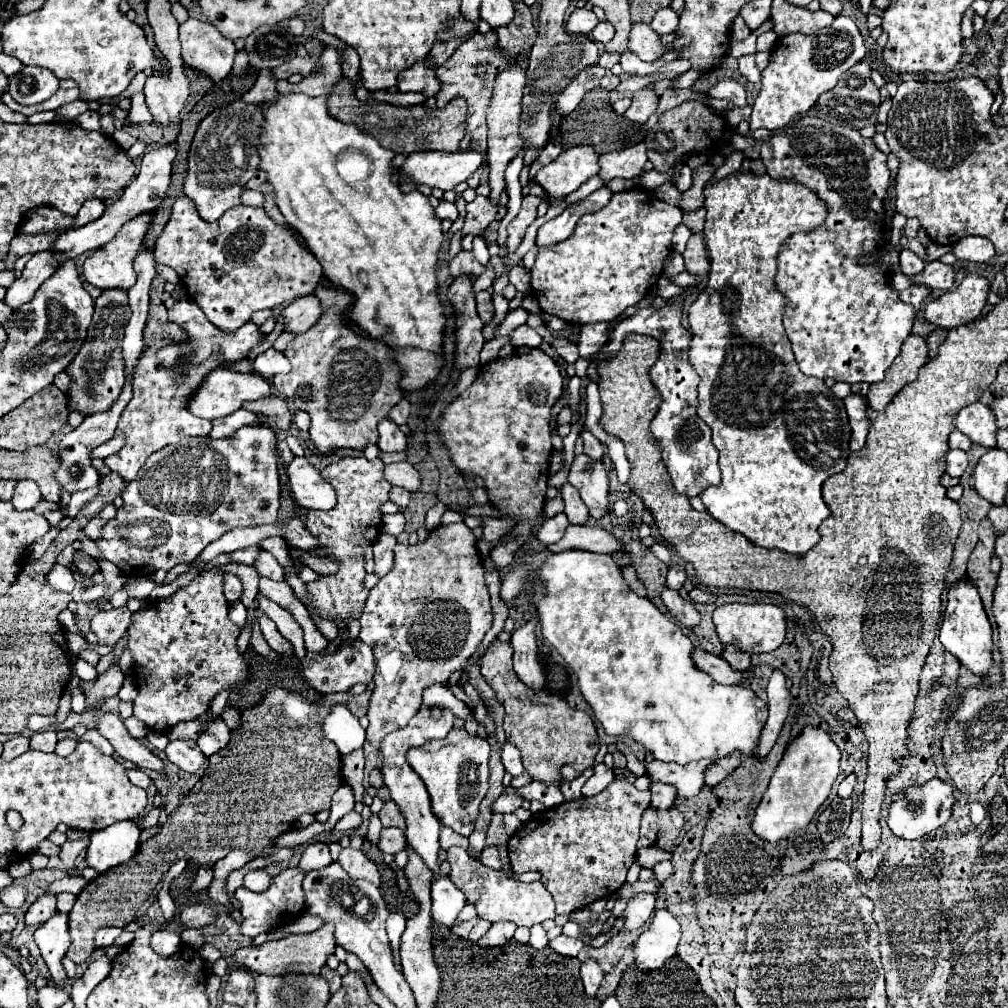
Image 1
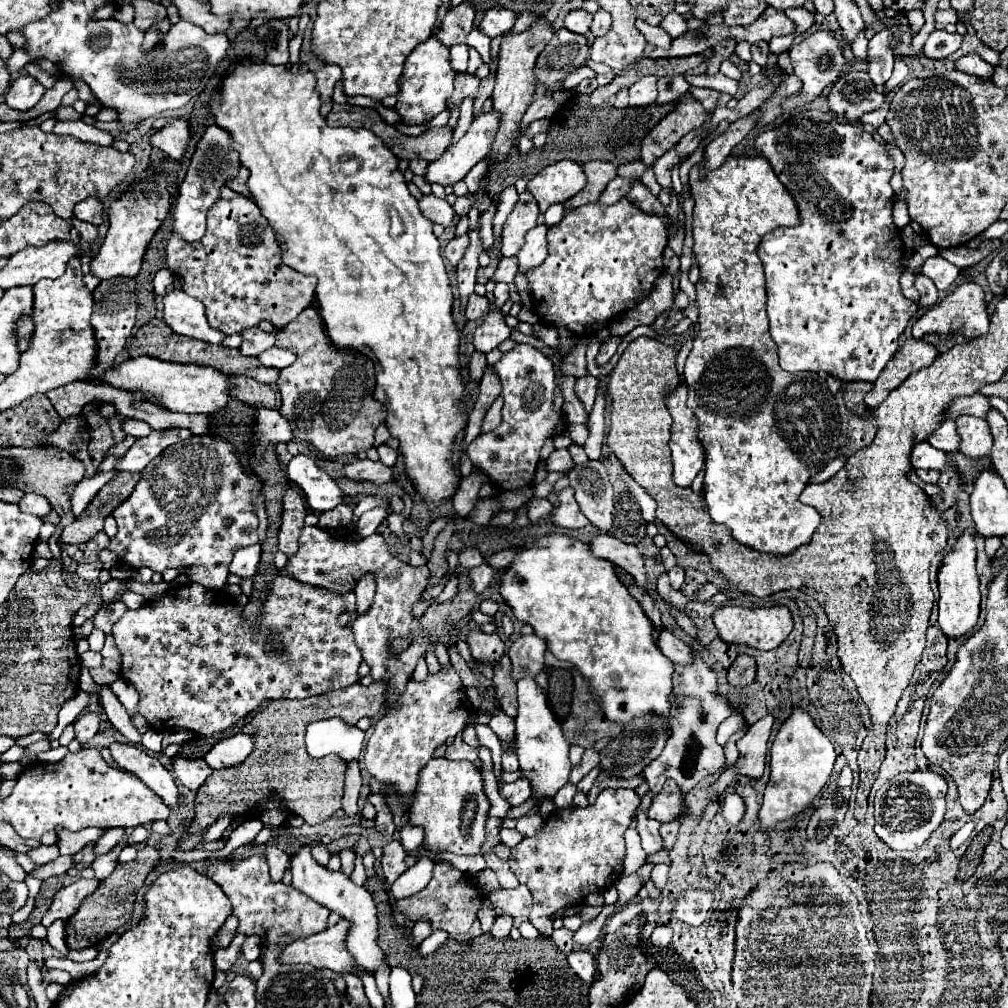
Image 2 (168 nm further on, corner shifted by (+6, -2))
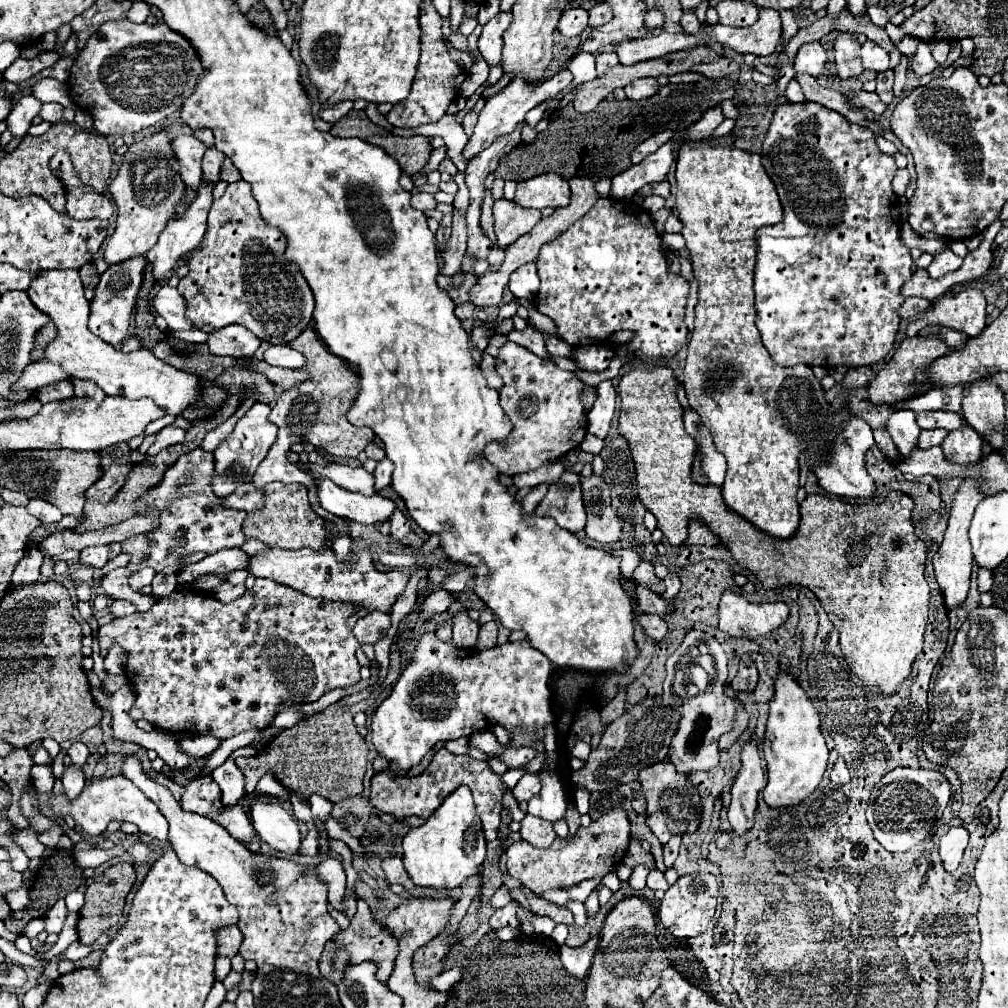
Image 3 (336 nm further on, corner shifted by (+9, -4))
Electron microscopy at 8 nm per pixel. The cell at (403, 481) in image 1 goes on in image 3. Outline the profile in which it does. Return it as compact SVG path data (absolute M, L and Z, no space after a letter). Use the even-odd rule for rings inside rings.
M313 464L311 466L311 476L315 482L329 478L343 490L359 492L359 494L375 494L373 490L373 474L369 474L363 466L351 468L351 466L341 466L341 464Z

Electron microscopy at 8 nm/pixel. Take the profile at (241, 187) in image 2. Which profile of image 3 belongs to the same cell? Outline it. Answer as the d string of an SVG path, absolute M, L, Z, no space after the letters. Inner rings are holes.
M225 158L223 160L223 164L221 164L221 180L225 180L225 182L235 182L235 180L241 180L241 176L239 176L239 170L229 162L229 158Z

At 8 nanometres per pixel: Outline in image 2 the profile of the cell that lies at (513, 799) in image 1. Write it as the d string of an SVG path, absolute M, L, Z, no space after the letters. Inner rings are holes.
M516 780L512 784L502 784L500 786L500 796L510 802L510 806L520 806L524 800L528 800L532 794L532 786L528 780Z

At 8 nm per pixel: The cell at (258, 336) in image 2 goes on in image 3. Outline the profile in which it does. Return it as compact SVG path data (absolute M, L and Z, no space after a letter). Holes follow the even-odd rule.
M231 324L227 328L219 328L209 334L207 348L215 356L233 356L233 358L249 358L259 348L259 338L253 332L239 324Z

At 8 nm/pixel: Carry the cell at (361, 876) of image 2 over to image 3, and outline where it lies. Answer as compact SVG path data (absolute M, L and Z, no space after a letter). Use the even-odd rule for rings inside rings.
M358 898L356 903L357 913L351 918L351 926L337 934L337 944L351 954L349 962L353 964L375 960L379 968L379 980L387 982L399 954L399 938L393 934L393 930L373 920L365 900Z

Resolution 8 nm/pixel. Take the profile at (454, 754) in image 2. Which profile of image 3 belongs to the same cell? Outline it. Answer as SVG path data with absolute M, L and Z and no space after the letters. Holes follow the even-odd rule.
M441 748L433 756L431 764L425 768L425 772L415 776L415 778L399 776L391 770L381 770L381 772L373 774L373 778L371 778L371 796L369 798L371 798L373 808L379 810L379 812L387 812L387 814L393 814L397 818L405 818L405 816L429 818L431 812L435 812L439 808L443 798L449 796L451 790L455 792L459 786L467 786L473 794L475 812L481 818L485 840L487 842L495 840L497 838L497 828L501 824L501 816L499 816L501 798L507 792L507 786L501 780L501 776L497 776L489 768L487 762L475 760L471 756L455 756L455 754L447 752L445 748Z

